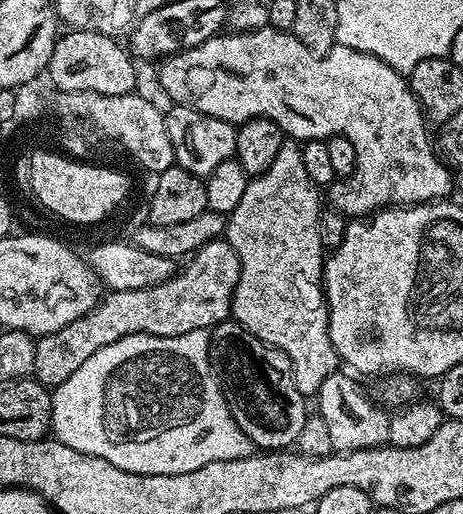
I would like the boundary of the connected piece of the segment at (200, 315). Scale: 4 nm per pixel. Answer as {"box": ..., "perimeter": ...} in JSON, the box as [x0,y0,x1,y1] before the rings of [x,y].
{"box":[33,237,239,389],"perimeter":[[[220,237],[209,240],[197,251],[188,256],[185,268],[178,270],[167,281],[159,285],[151,285],[147,289],[134,291],[109,291],[83,317],[75,317],[71,325],[63,325],[55,333],[40,336],[35,342],[35,365],[33,375],[37,382],[50,389],[57,388],[67,381],[91,353],[103,349],[103,345],[111,345],[111,341],[119,341],[128,335],[154,335],[155,337],[179,337],[183,333],[191,333],[191,329],[209,331],[230,318],[233,310],[235,289],[239,285],[239,253],[230,245],[229,240]]]}

